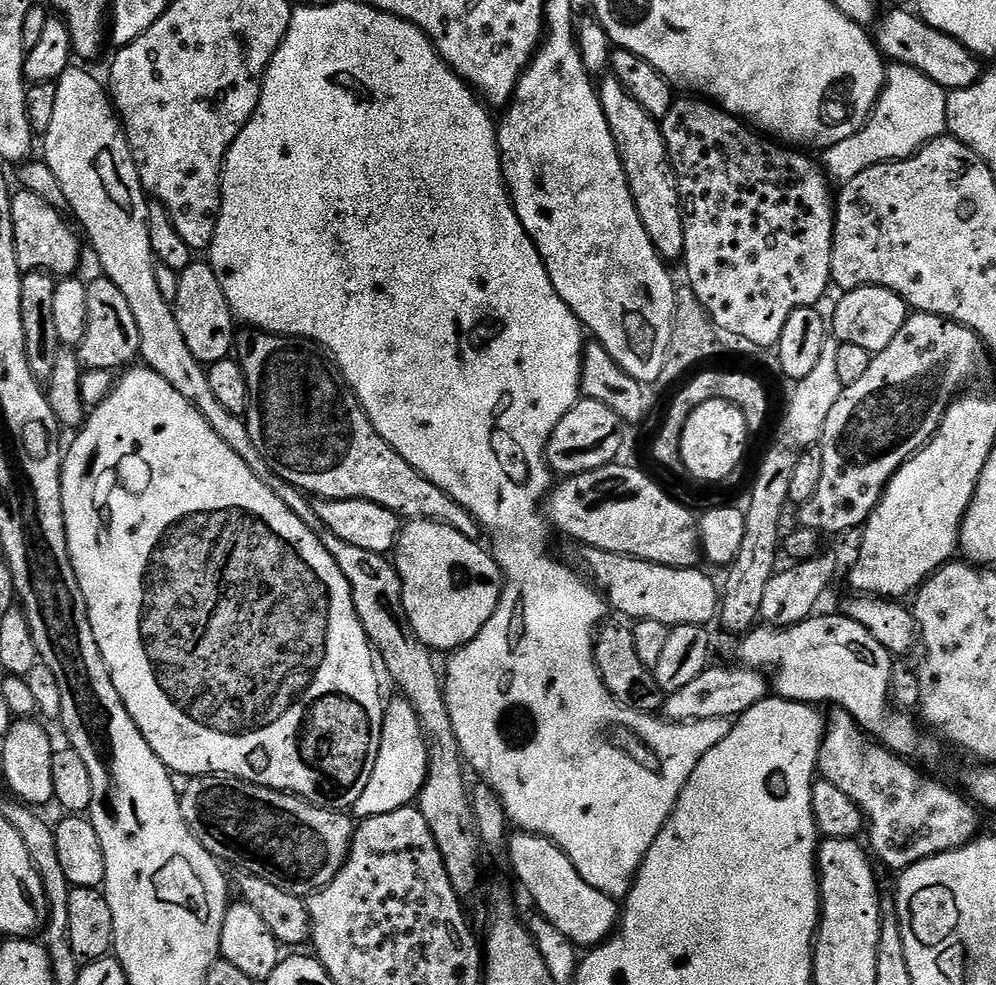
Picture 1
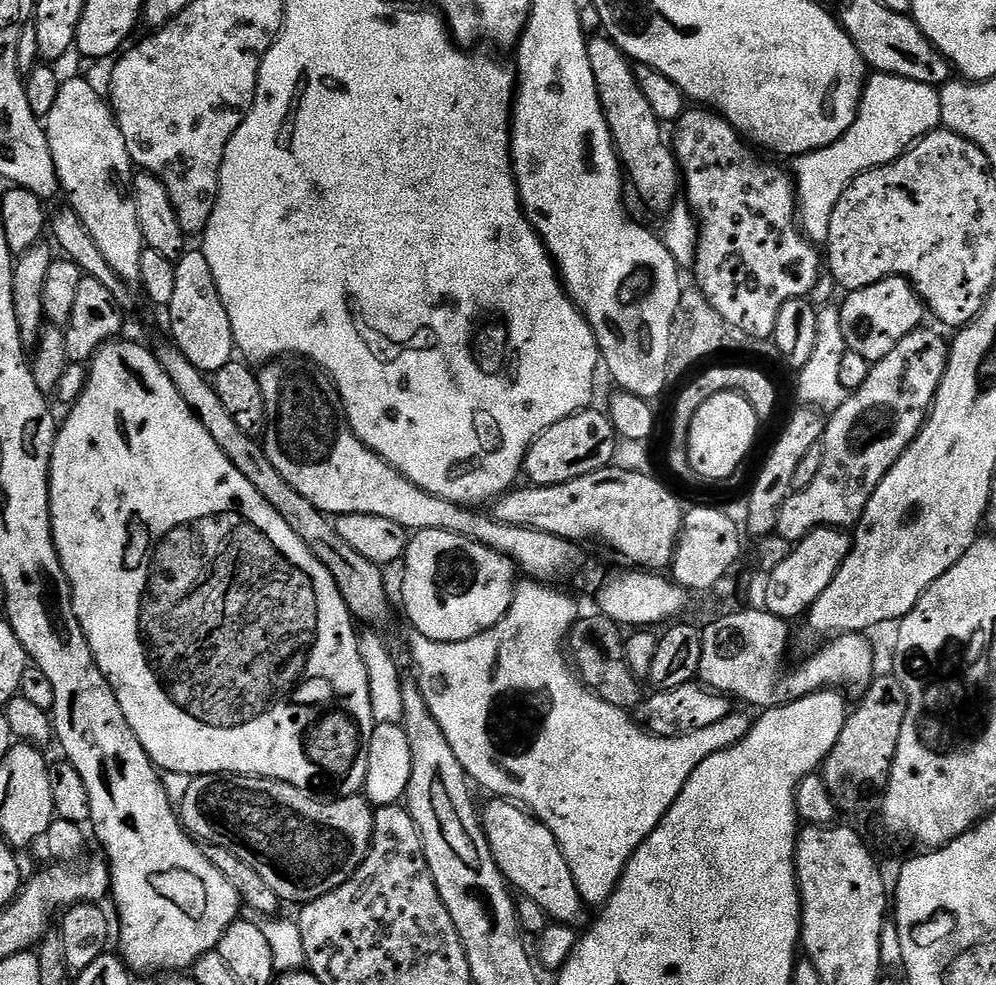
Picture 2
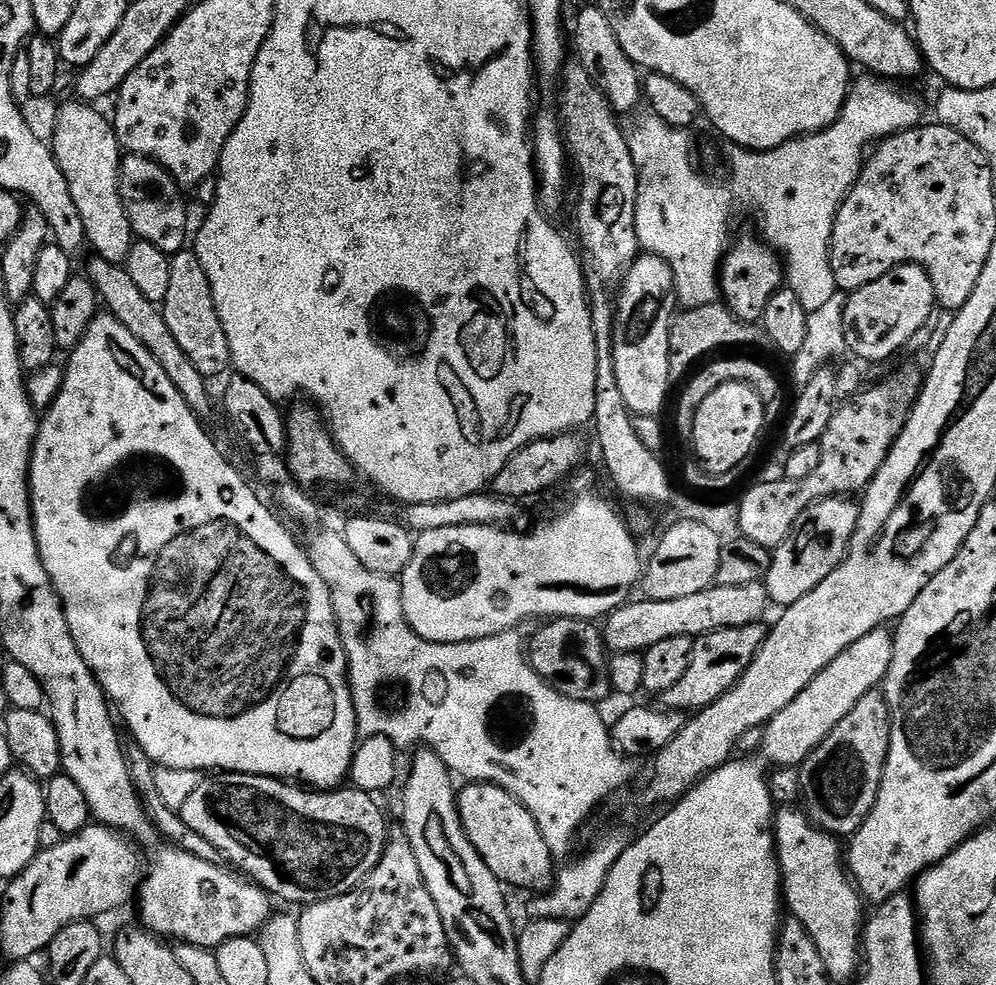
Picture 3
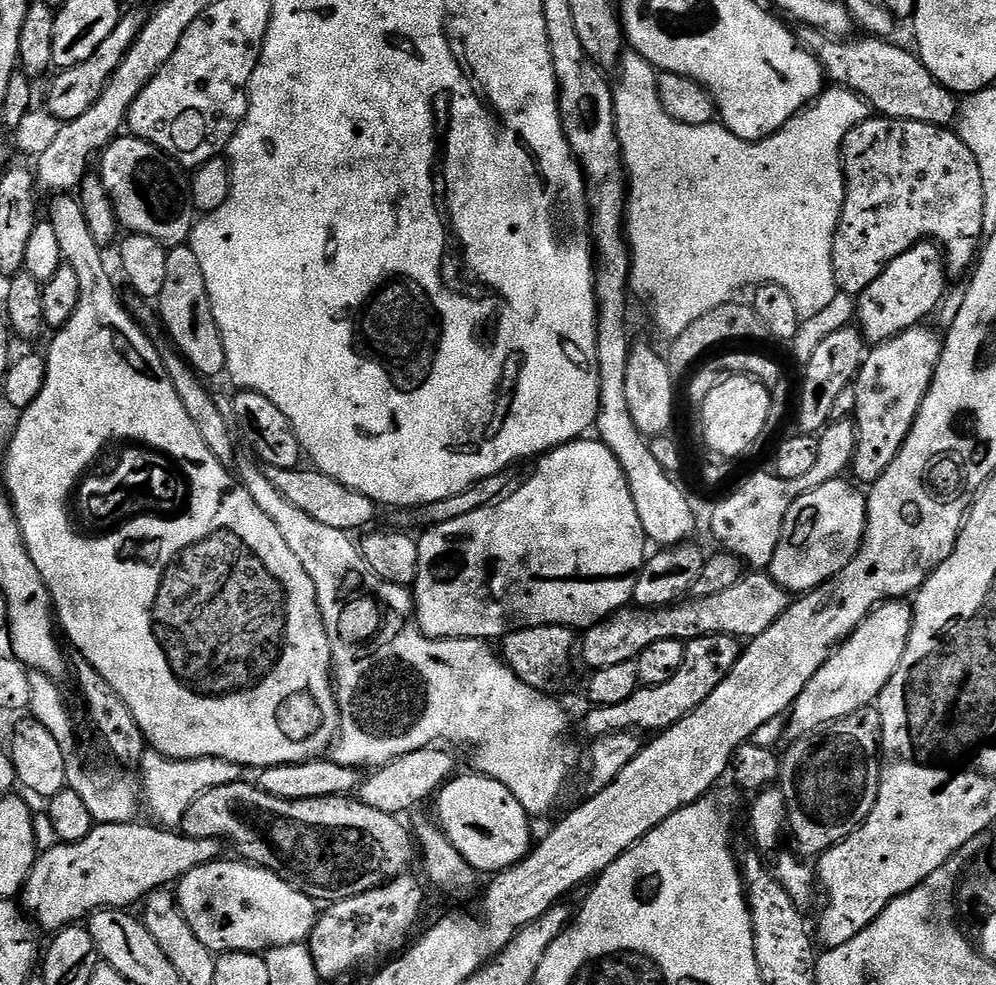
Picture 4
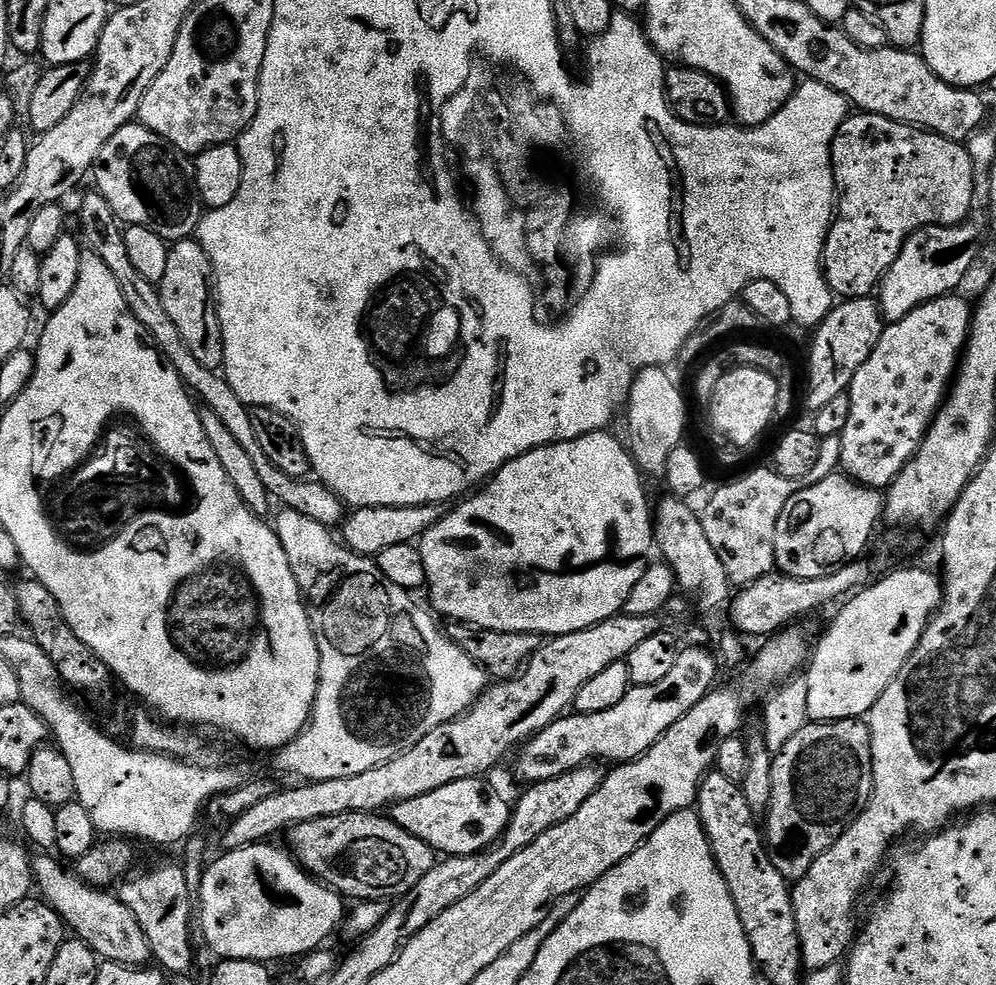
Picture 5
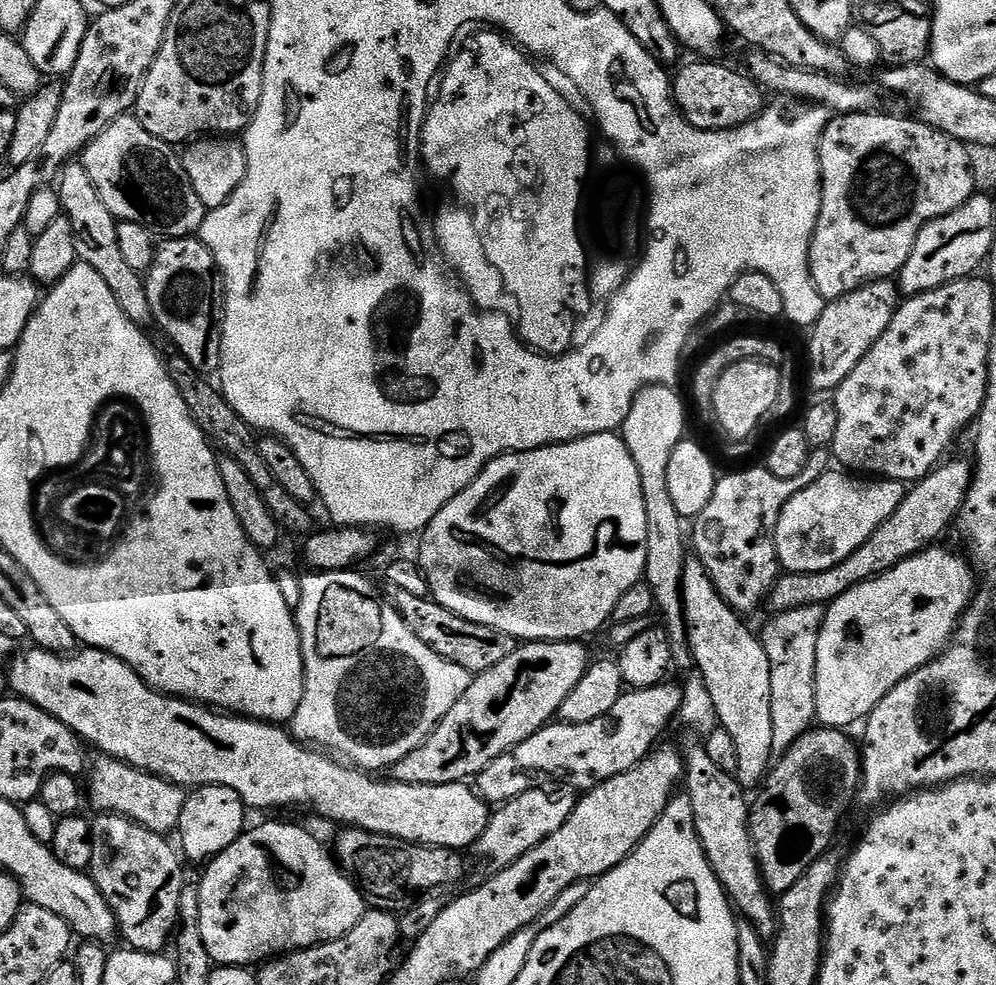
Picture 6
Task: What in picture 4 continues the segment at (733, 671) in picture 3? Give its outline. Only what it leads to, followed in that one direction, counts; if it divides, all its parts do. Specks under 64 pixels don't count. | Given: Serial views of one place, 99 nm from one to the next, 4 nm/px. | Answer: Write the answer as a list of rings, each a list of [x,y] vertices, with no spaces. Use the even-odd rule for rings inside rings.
[[[703,636],[697,640],[689,640],[684,646],[682,666],[678,666],[678,674],[674,674],[674,678],[670,678],[670,682],[662,682],[653,688],[641,686],[636,689],[634,694],[630,694],[630,698],[626,698],[626,702],[618,702],[618,706],[593,707],[592,713],[584,720],[584,728],[592,738],[605,736],[611,732],[629,730],[659,734],[665,728],[674,726],[679,720],[689,716],[699,704],[706,702],[706,698],[710,698],[710,694],[714,694],[714,686],[718,686],[718,682],[722,682],[722,678],[726,678],[726,674],[738,662],[741,651],[741,641],[735,636]]]

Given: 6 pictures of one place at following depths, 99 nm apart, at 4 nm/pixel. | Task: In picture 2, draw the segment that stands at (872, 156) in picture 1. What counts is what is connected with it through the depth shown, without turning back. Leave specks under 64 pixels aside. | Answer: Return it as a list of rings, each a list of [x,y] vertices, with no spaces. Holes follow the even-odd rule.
[[[869,75],[854,126],[838,142],[795,157],[798,224],[804,235],[813,244],[823,245],[830,234],[830,214],[834,214],[834,206],[838,206],[838,198],[842,198],[846,186],[868,169],[897,160],[916,141],[941,127],[941,118],[940,93],[935,87],[901,76]]]

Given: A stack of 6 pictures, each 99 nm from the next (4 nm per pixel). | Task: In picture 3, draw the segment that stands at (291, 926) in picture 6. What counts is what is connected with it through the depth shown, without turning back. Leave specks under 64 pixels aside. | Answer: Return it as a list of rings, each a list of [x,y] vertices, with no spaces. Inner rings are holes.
[[[175,846],[166,847],[157,850],[156,861],[149,868],[147,865],[147,875],[138,889],[140,916],[144,919],[141,921],[149,932],[161,938],[173,936],[173,941],[215,950],[230,938],[252,936],[252,924],[263,926],[273,915],[273,901],[259,884],[239,875],[231,876],[227,867],[191,856]]]

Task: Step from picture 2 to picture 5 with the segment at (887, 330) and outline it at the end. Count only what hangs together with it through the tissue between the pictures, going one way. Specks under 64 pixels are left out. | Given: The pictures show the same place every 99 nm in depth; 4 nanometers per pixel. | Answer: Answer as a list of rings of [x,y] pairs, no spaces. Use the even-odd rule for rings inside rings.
[[[972,222],[931,224],[929,228],[918,229],[913,236],[909,236],[894,266],[890,266],[878,285],[881,316],[888,322],[901,320],[918,306],[955,293],[966,274],[973,271],[975,264],[972,263],[976,260],[976,247],[979,244],[980,232]]]

